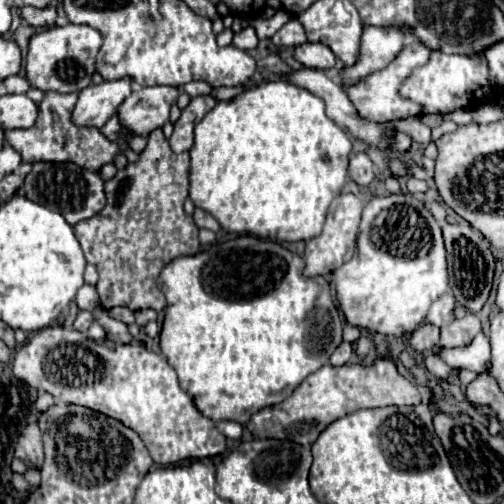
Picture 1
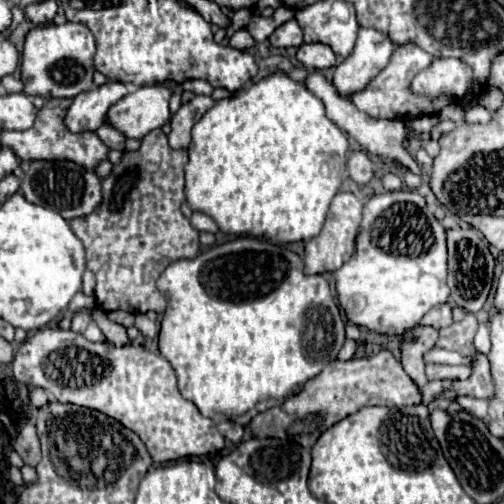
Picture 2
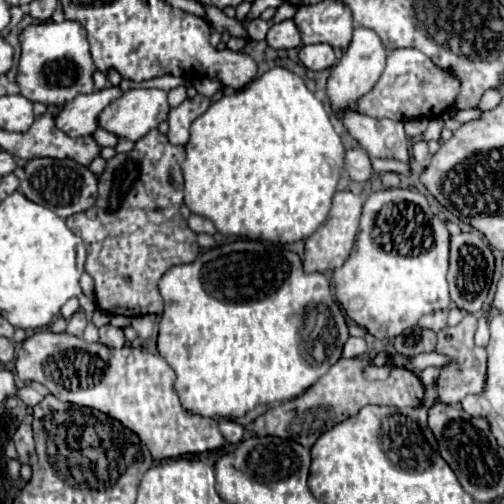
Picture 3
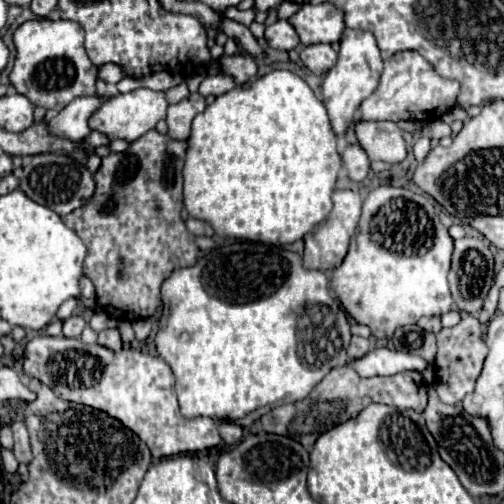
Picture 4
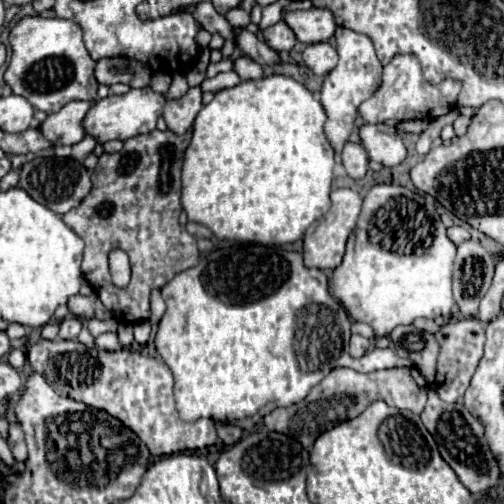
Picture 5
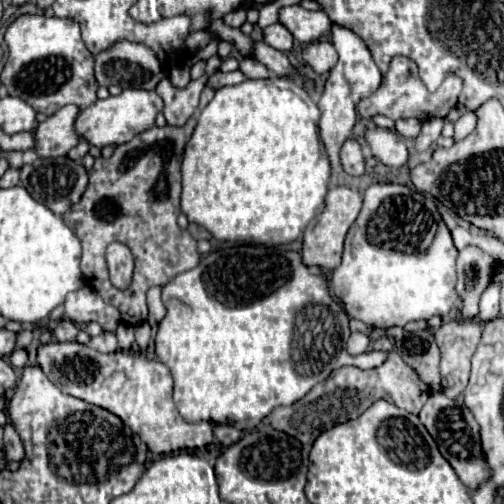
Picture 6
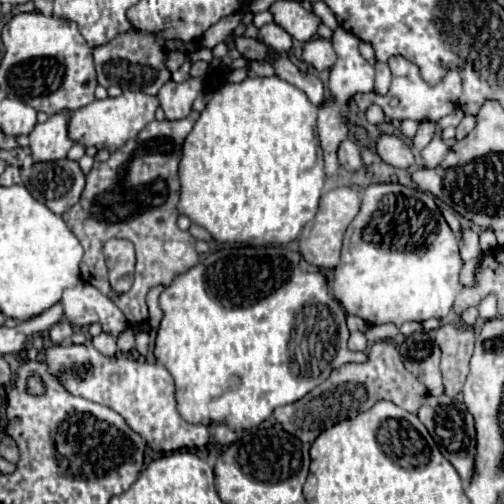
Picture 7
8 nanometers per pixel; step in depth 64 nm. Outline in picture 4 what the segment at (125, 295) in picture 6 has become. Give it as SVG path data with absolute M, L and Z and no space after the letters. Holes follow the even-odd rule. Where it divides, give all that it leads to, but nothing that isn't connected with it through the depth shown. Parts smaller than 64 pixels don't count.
M156 130L146 132L144 136L134 140L126 152L122 152L122 154L114 154L112 152L106 158L102 158L102 166L94 174L94 180L96 180L94 196L90 198L90 202L86 206L70 212L68 218L66 216L62 218L64 224L68 224L68 228L72 228L84 240L84 244L88 248L88 256L84 260L84 274L92 280L92 284L96 288L98 306L104 312L108 312L108 316L112 316L116 320L138 320L138 318L152 316L162 306L162 300L160 300L160 286L162 286L162 282L172 274L172 270L184 268L184 266L192 266L196 262L196 258L198 258L198 246L194 242L194 236L188 232L188 228L186 228L186 224L184 224L184 220L180 216L180 212L182 212L182 166L184 166L184 154L186 154L186 142L176 142L176 140L172 140L166 134L158 134Z

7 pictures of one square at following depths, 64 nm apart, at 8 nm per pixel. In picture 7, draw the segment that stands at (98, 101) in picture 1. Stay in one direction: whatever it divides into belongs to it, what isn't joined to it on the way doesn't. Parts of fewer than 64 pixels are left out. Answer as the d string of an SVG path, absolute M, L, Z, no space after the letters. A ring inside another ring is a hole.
M70 110L50 116L44 124L36 124L30 132L30 150L36 162L52 162L66 158L74 142L68 136Z

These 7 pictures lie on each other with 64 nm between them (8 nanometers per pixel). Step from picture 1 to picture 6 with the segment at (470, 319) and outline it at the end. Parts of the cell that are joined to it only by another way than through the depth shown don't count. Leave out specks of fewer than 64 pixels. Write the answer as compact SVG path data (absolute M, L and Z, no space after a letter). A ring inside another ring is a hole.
M462 320L462 322L446 322L436 330L436 344L442 352L440 374L442 374L442 392L450 400L456 400L470 376L470 362L476 354L482 336L480 320Z

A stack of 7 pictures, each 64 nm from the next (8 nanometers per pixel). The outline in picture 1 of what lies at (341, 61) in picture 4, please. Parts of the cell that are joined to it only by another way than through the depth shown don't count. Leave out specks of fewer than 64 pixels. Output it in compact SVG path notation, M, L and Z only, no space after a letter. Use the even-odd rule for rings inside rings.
M366 26L360 44L360 58L356 66L340 72L342 84L354 84L360 78L388 66L404 48L408 32L402 28L378 28Z

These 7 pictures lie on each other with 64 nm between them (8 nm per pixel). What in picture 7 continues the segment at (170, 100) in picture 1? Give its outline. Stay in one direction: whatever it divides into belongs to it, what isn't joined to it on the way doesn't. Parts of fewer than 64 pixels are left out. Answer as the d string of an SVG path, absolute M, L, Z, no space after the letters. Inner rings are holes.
M126 90L116 98L106 98L106 100L94 100L92 104L74 110L72 118L68 122L68 134L74 142L84 144L84 146L96 146L108 148L114 152L116 148L124 146L130 138L134 138L144 126L148 126L154 120L154 112L160 106L158 96L148 96L144 92L132 92Z

